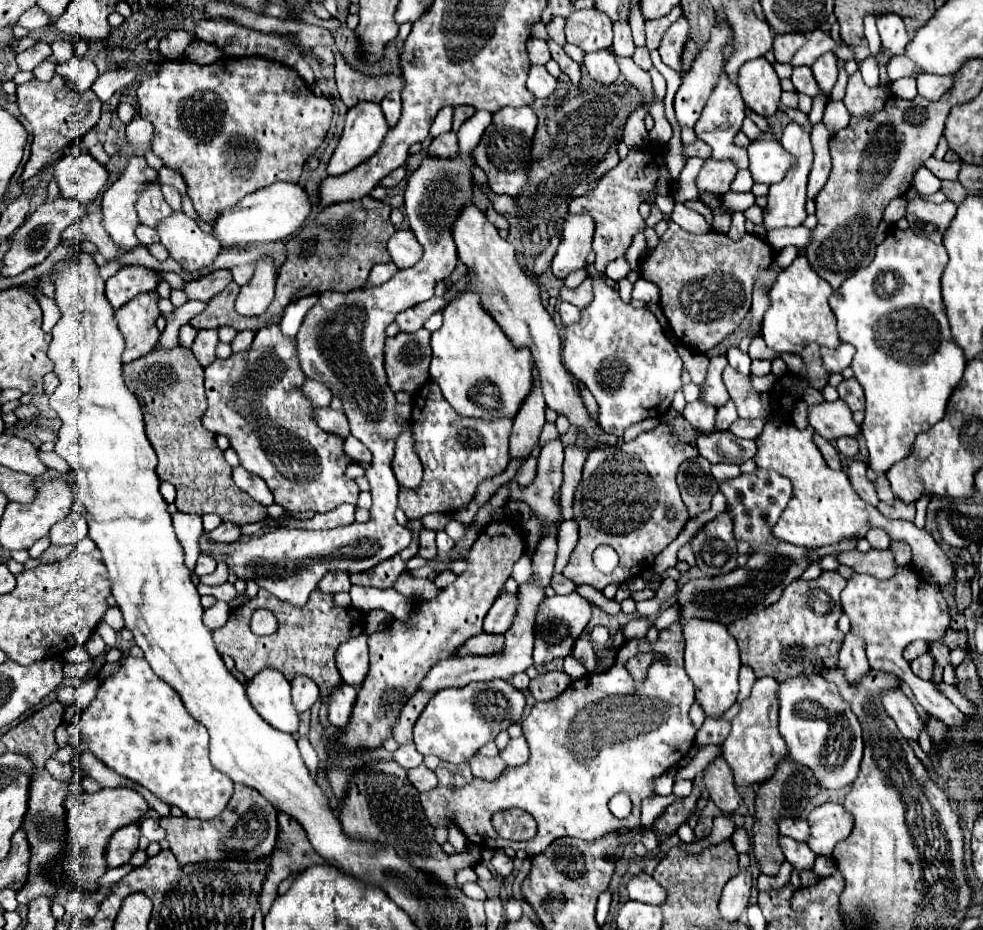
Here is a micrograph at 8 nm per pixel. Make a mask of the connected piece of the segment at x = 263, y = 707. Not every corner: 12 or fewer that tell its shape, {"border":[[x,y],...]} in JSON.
{"border":[[262,670],[246,684],[254,710],[276,730],[294,734],[300,714],[290,682]]}

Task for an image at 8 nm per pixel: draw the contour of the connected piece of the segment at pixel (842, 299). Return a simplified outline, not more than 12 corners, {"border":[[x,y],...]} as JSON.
{"border":[[892,230],[830,296],[870,480],[940,422],[966,354],[948,252]]}

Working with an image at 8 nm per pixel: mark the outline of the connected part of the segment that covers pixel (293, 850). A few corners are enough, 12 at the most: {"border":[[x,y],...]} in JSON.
{"border":[[278,814],[278,844],[262,888],[262,914],[278,884],[312,864],[324,864],[302,826]]}

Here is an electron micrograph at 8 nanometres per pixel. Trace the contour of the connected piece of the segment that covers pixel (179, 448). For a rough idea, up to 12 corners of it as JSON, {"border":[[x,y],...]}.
{"border":[[190,348],[124,366],[180,512],[268,518],[234,484]]}

